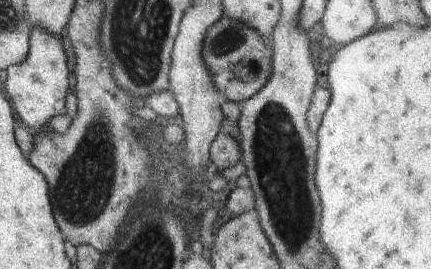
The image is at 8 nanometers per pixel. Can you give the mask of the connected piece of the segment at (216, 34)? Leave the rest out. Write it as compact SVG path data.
M227 17L218 19L207 29L201 57L211 73L213 85L225 100L240 104L253 97L267 83L271 75L273 50L270 43L245 23L231 21Z

